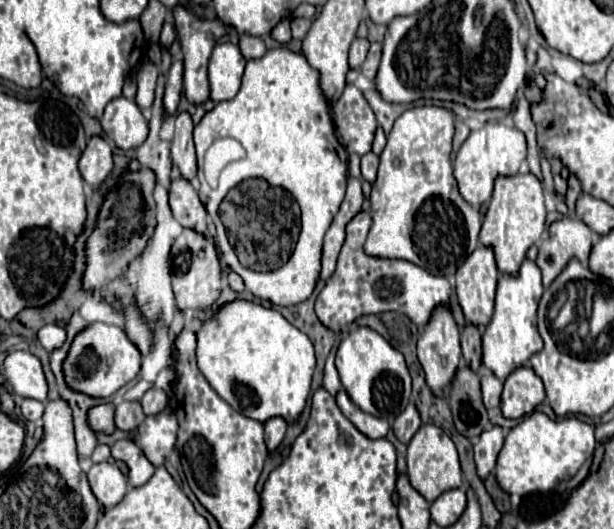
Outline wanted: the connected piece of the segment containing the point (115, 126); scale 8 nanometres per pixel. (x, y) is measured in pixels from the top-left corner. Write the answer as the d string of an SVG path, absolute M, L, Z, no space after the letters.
M118 96L114 98L102 118L102 130L104 134L120 148L120 150L132 150L138 148L146 136L148 136L148 124L136 106L136 102Z

